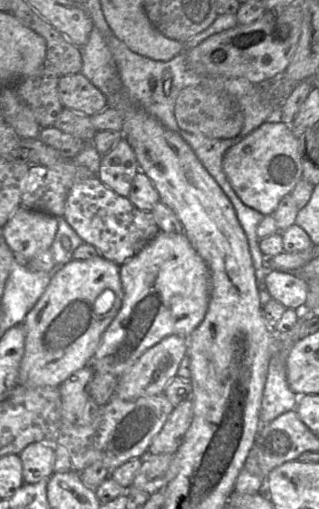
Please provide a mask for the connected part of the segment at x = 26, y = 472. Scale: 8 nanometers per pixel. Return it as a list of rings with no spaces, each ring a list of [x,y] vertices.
[[[34,442],[18,454],[22,463],[24,483],[37,483],[53,474],[54,446],[44,442]]]

